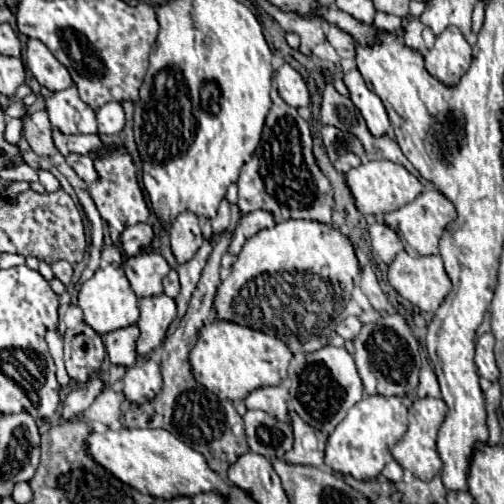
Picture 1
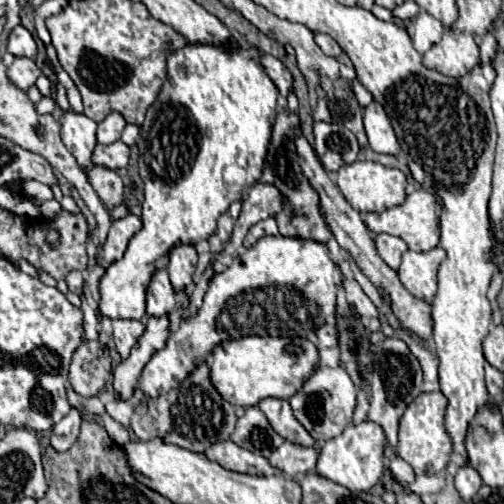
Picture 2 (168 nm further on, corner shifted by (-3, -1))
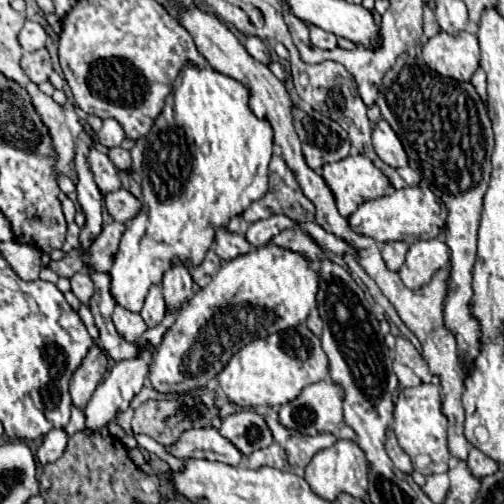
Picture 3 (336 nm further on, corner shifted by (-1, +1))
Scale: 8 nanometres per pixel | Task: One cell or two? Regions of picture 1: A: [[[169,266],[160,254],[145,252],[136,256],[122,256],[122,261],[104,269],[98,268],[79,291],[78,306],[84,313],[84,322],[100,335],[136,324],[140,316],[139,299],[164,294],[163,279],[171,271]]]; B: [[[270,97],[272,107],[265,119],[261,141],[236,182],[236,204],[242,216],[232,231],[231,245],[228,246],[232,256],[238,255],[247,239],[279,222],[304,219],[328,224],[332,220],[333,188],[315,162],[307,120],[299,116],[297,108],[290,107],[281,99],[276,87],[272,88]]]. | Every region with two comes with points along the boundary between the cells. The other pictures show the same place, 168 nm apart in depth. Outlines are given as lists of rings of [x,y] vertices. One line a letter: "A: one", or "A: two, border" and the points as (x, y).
A: two, border (123, 261), (123, 271), (126, 274), (126, 279), (132, 290), (140, 297)
B: two, border (242, 213), (263, 209), (272, 216), (275, 223)

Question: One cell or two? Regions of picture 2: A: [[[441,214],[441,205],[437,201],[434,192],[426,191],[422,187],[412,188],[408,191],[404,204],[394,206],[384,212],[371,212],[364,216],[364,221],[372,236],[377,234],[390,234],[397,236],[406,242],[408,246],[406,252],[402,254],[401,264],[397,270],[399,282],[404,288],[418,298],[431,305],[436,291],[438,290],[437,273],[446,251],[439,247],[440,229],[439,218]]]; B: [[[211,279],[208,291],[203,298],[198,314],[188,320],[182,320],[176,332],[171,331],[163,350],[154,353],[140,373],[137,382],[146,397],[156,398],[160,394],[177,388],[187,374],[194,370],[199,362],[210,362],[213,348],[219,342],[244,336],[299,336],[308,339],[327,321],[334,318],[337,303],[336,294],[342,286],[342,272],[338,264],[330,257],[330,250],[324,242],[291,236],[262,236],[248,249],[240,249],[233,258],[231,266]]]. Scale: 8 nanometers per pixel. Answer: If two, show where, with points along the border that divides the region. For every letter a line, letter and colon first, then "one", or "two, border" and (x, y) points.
A: two, border (438, 247), (433, 247), (427, 251), (407, 249)
B: one

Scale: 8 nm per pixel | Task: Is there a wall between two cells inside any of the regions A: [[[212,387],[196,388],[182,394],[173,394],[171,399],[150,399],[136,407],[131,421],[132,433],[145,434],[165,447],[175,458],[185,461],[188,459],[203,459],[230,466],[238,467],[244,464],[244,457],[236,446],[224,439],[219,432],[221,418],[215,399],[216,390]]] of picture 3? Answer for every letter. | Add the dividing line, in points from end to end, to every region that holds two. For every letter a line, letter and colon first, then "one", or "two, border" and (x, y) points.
A: two, border (218, 429), (212, 426), (186, 429), (166, 448)

